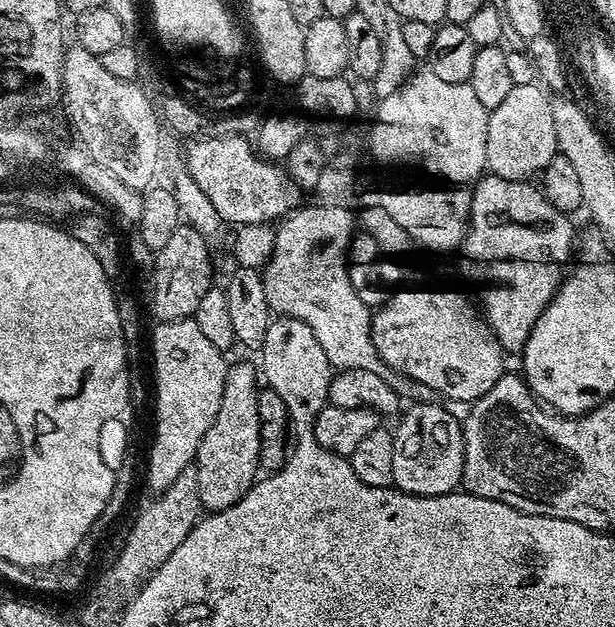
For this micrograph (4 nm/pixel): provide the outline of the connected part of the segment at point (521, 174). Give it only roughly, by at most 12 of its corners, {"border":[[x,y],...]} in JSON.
{"border":[[515,85],[487,116],[487,170],[526,182],[558,151],[552,95]]}

